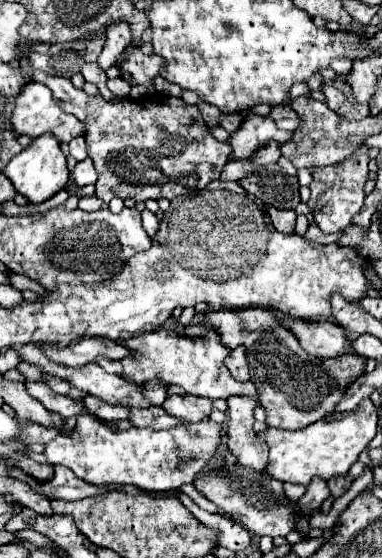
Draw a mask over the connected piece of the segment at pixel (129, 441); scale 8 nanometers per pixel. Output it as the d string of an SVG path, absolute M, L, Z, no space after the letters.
M90 413L76 417L76 431L72 435L58 435L48 443L44 455L56 465L64 465L78 475L78 479L94 485L130 484L148 491L170 491L192 483L198 471L216 453L222 439L222 425L204 417L198 423L182 423L172 429L156 431L150 427L130 427L126 431L112 431Z

